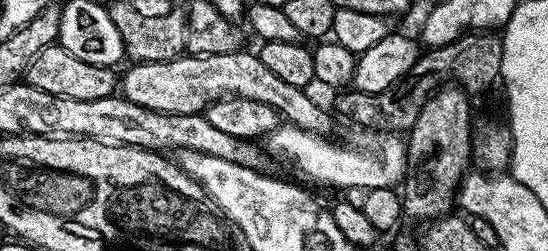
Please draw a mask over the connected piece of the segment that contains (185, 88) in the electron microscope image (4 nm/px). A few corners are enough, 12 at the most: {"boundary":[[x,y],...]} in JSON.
{"boundary":[[255,52],[132,63],[131,104],[203,114],[223,97],[266,103],[287,124],[331,134],[333,114]]}

